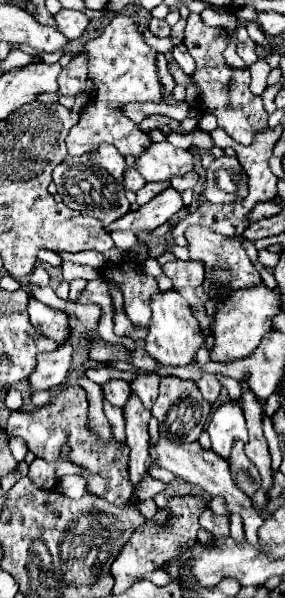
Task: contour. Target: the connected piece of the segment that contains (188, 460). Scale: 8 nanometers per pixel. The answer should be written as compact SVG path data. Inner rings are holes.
M160 437L160 441L158 441L156 445L150 445L150 461L148 461L148 467L150 467L152 463L158 463L158 465L166 467L166 469L172 471L176 477L182 477L184 481L196 485L200 491L208 493L210 497L216 497L216 495L224 497L228 511L230 511L232 515L240 515L240 517L242 517L246 541L248 541L252 547L256 547L258 551L262 551L262 545L260 545L260 539L258 539L258 529L262 527L264 517L262 517L262 513L254 507L252 499L236 487L236 483L232 481L230 469L228 469L228 461L226 461L224 457L220 457L220 455L214 453L212 449L202 449L202 445L200 445L198 441L178 445L178 443L172 443L172 441L166 441L164 437Z

